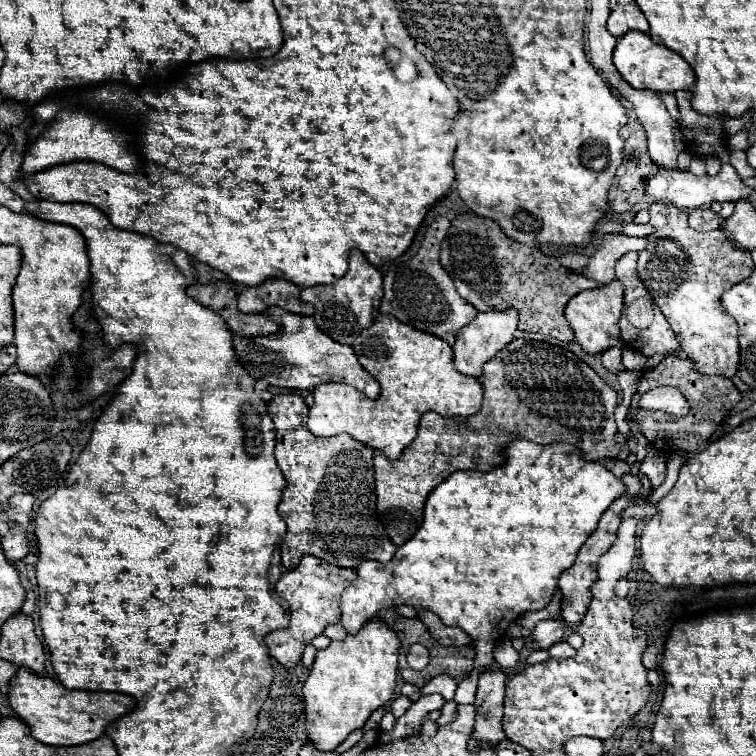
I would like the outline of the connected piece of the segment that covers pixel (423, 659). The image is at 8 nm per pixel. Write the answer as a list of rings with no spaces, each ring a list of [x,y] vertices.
[[[420,643],[413,644],[407,654],[407,661],[411,668],[424,669],[430,660],[429,650]]]

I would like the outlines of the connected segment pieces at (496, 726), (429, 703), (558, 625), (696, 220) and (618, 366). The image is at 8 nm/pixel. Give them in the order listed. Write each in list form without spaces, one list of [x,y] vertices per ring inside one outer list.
[[[484,670],[476,692],[476,726],[474,738],[480,742],[500,742],[506,739],[502,730],[502,700],[506,676],[500,670]]]
[[[428,694],[428,696],[420,696],[418,702],[414,702],[404,716],[400,716],[392,728],[392,732],[380,732],[378,736],[378,742],[392,742],[392,740],[400,740],[400,738],[406,738],[406,736],[414,736],[420,732],[420,726],[422,726],[422,720],[432,712],[432,710],[440,710],[444,706],[444,698],[442,696],[434,696],[434,694]]]
[[[542,620],[534,628],[534,644],[538,648],[550,648],[552,644],[560,642],[566,634],[566,622],[564,620]]]
[[[700,208],[700,210],[692,210],[688,214],[688,222],[694,230],[702,230],[702,232],[708,232],[708,230],[716,230],[720,228],[722,224],[722,218],[718,214],[714,214],[712,210],[708,208]]]
[[[610,348],[610,350],[606,350],[602,354],[602,364],[612,374],[622,372],[624,370],[624,364],[622,364],[622,348]]]

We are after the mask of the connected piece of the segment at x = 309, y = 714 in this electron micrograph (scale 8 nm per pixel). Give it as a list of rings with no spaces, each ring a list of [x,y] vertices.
[[[370,620],[368,624],[362,626],[358,634],[348,634],[342,642],[334,640],[326,650],[320,650],[316,654],[310,676],[302,686],[304,704],[306,704],[306,712],[304,712],[306,738],[316,748],[320,748],[322,752],[336,750],[348,738],[350,732],[362,728],[370,718],[370,714],[392,698],[396,686],[396,674],[398,674],[398,648],[400,648],[400,640],[396,632],[388,630],[388,626],[382,620]]]

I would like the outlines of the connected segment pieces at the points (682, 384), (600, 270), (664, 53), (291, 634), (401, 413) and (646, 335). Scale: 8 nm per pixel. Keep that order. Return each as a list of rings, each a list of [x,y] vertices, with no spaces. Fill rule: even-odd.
[[[664,356],[662,362],[652,368],[652,370],[644,370],[642,378],[640,378],[640,386],[632,396],[630,408],[634,412],[634,416],[638,416],[638,424],[640,424],[640,432],[646,436],[646,440],[660,452],[664,454],[672,454],[672,452],[700,452],[708,446],[710,436],[716,432],[716,428],[724,422],[724,418],[728,416],[728,412],[740,402],[740,392],[734,386],[732,380],[724,378],[724,376],[702,376],[692,368],[690,360],[682,360],[678,356]],[[658,386],[674,386],[682,392],[682,396],[688,400],[690,412],[686,416],[672,416],[668,412],[660,412],[660,410],[642,410],[638,406],[640,396],[652,388]]]
[[[618,234],[604,236],[600,240],[596,254],[590,258],[588,268],[584,270],[584,276],[590,280],[598,280],[602,284],[614,282],[616,280],[616,274],[614,274],[616,260],[630,250],[642,252],[646,244],[648,244],[646,238],[630,238],[630,236],[618,236]]]
[[[636,30],[624,34],[618,40],[614,48],[614,66],[620,72],[620,76],[636,90],[652,90],[660,94],[660,92],[690,90],[694,86],[694,72],[682,56],[672,52],[670,48],[654,44],[648,34]]]
[[[302,556],[300,564],[294,570],[284,572],[276,584],[276,592],[288,602],[292,618],[286,628],[274,630],[266,636],[270,656],[286,668],[296,666],[302,658],[306,644],[310,644],[316,636],[324,634],[326,626],[340,622],[340,596],[354,578],[356,578],[354,568],[348,568],[348,580],[346,580],[344,568],[336,568],[314,556]]]
[[[386,316],[386,318],[374,320],[374,324],[356,338],[352,348],[354,348],[360,364],[380,382],[380,388],[382,388],[380,398],[370,400],[362,392],[352,390],[346,384],[322,384],[322,386],[318,386],[312,392],[314,406],[310,408],[310,416],[308,416],[308,424],[306,424],[314,436],[350,434],[360,444],[364,444],[372,450],[384,452],[390,460],[398,460],[402,450],[416,438],[418,424],[420,424],[420,418],[424,412],[432,410],[432,412],[438,412],[438,414],[448,416],[448,418],[450,416],[466,418],[466,416],[480,412],[480,408],[482,408],[482,384],[480,384],[480,380],[456,372],[456,368],[452,364],[452,348],[436,336],[414,330],[414,328],[398,322],[396,318]]]
[[[654,312],[654,320],[648,328],[636,328],[628,320],[620,320],[620,328],[626,346],[642,352],[644,356],[680,350],[680,344],[662,312]]]

